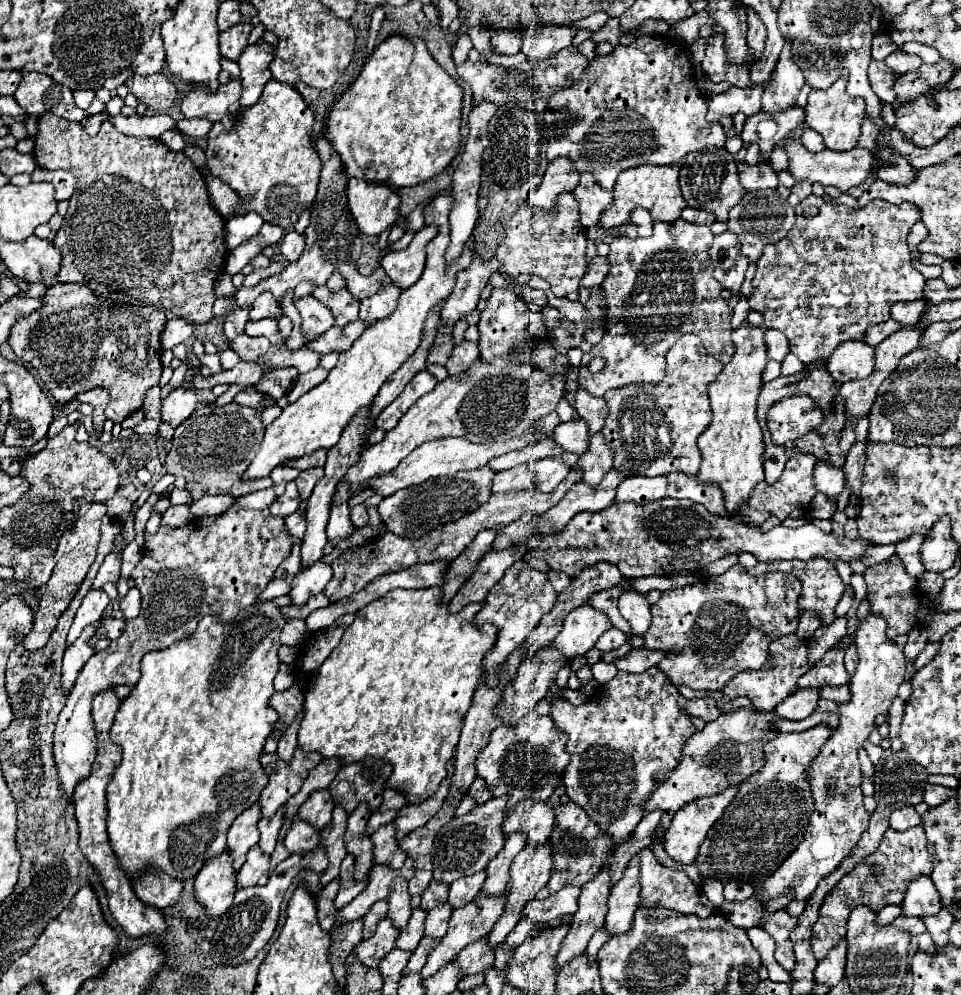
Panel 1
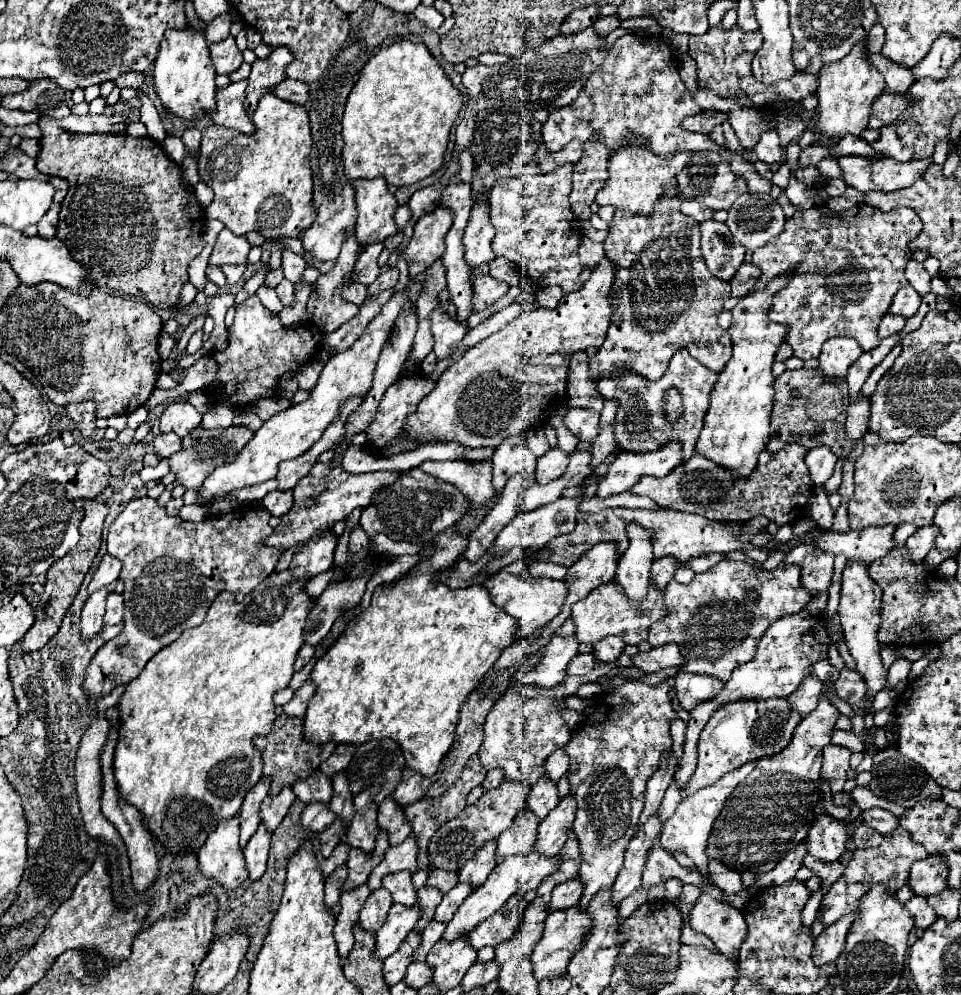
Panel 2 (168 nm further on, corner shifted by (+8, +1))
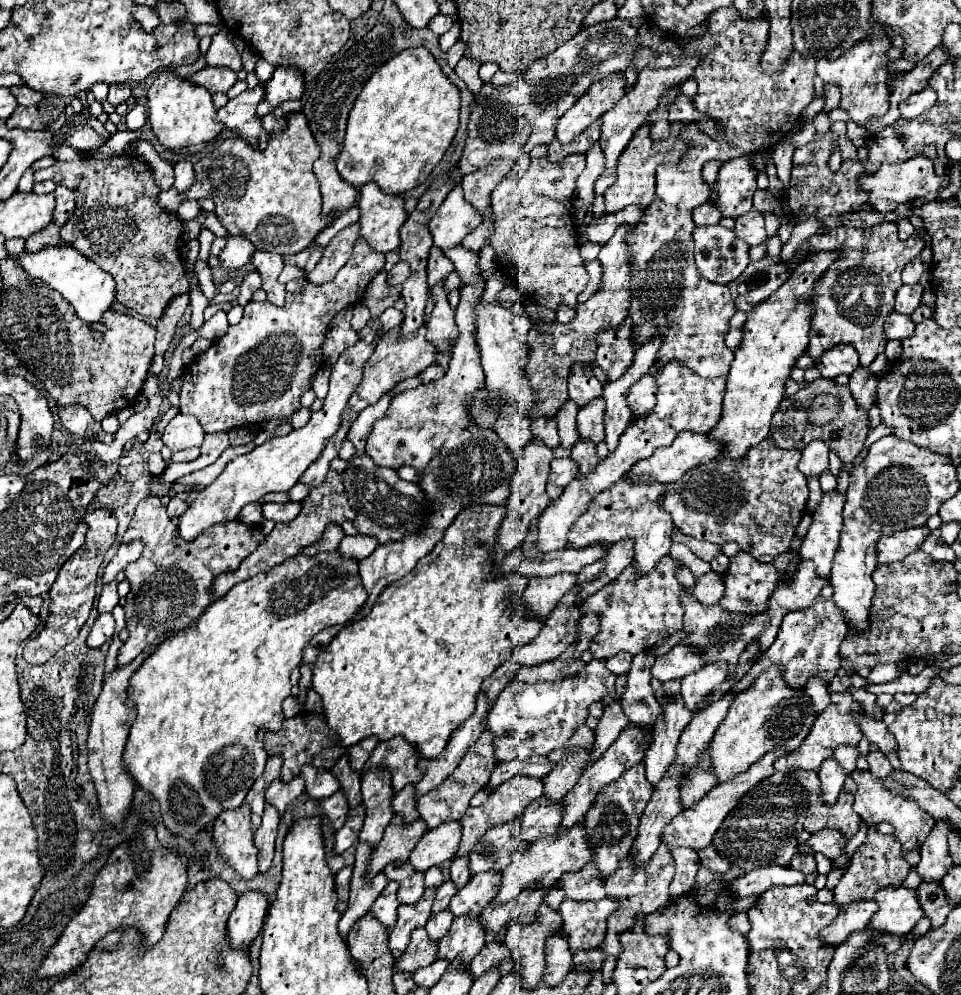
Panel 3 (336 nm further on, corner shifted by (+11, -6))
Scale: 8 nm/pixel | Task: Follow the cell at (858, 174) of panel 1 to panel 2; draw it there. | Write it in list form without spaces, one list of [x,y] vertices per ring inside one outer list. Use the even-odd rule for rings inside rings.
[[[841,156],[839,168],[847,186],[867,192],[867,190],[899,190],[911,186],[923,170],[931,164],[929,158],[897,162],[893,158],[863,158],[863,156]]]

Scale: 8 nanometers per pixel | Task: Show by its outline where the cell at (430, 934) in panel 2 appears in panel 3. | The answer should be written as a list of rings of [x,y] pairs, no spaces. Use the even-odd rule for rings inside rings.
[[[448,909],[432,915],[432,917],[428,919],[428,923],[426,923],[426,931],[428,931],[430,939],[434,939],[434,941],[442,939],[442,937],[448,933],[448,927],[450,927],[452,919],[454,919],[454,917],[452,917],[452,913],[448,913]]]

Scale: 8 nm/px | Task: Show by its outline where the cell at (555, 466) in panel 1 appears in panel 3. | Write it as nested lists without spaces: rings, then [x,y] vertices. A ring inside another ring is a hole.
[[[554,459],[550,471],[550,483],[566,487],[578,475],[578,463],[574,459]]]

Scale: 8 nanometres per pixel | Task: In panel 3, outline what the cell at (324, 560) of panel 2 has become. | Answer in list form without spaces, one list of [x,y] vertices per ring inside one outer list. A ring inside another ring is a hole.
[[[332,523],[332,525],[324,531],[322,539],[320,539],[316,545],[306,547],[302,553],[304,553],[304,555],[316,555],[316,553],[320,553],[320,551],[336,551],[342,539],[344,539],[342,527],[336,525],[336,523]]]

